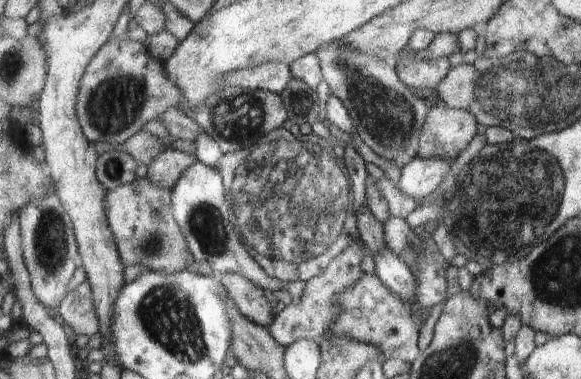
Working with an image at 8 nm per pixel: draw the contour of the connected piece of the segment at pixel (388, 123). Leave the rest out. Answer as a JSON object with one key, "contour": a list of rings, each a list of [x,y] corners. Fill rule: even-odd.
{"contour":[[[343,38],[324,44],[316,54],[323,79],[328,83],[331,95],[336,96],[344,104],[351,122],[355,127],[358,127],[356,134],[363,143],[380,158],[394,162],[399,169],[415,159],[419,154],[419,137],[429,108],[425,106],[423,100],[418,98],[416,92],[399,81],[396,68],[390,67],[385,61],[374,56],[352,51],[343,42]]]}

